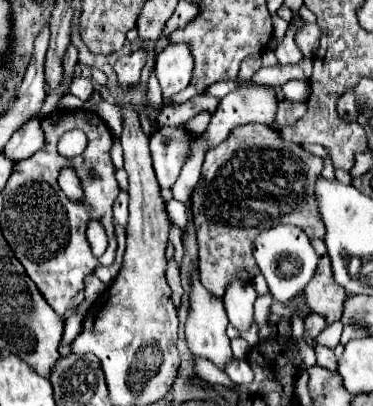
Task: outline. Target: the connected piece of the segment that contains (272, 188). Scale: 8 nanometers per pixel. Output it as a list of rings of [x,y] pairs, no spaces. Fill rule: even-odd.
[[[246,124],[238,126],[230,132],[230,136],[216,148],[206,154],[202,164],[202,176],[198,186],[192,192],[192,214],[194,226],[198,234],[200,250],[206,250],[206,288],[214,292],[214,296],[222,298],[227,286],[234,280],[250,282],[260,274],[254,256],[252,256],[252,240],[270,226],[276,224],[296,224],[300,226],[308,238],[324,238],[326,228],[316,212],[314,198],[314,182],[322,172],[322,158],[306,152],[302,146],[286,142],[280,134],[264,124]]]

